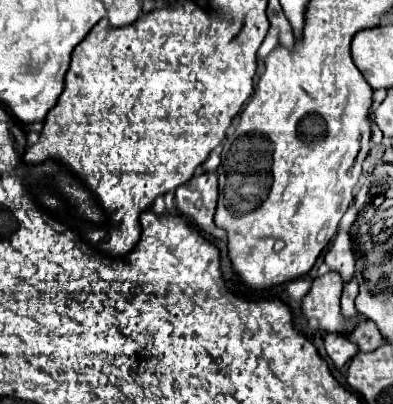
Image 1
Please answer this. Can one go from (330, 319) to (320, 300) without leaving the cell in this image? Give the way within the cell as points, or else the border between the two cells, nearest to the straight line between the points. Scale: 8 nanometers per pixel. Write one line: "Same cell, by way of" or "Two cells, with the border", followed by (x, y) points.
Same cell, by way of (325, 308)

